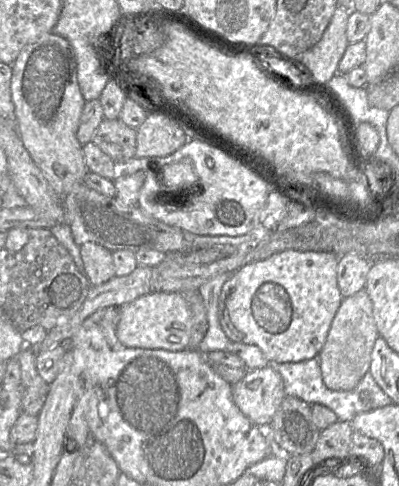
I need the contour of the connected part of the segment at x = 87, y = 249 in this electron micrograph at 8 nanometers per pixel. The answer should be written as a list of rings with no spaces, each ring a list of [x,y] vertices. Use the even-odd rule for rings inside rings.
[[[94,242],[80,246],[84,270],[91,286],[98,286],[115,276],[112,252]]]

